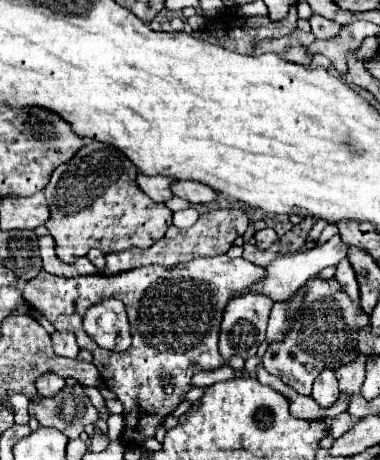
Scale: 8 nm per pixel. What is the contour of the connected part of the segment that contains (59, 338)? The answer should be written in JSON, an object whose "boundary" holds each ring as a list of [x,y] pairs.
{"boundary":[[[55,331],[51,335],[51,341],[53,341],[53,351],[61,357],[71,357],[75,359],[77,353],[79,353],[79,347],[77,347],[77,341],[71,333],[67,331]]]}

